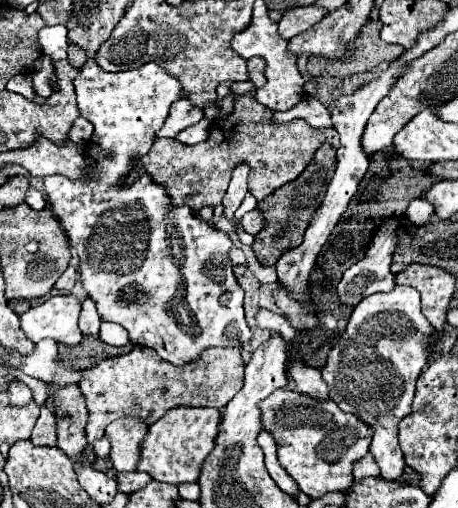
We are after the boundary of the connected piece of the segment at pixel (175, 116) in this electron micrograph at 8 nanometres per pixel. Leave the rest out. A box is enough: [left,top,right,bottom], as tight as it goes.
[155,98,203,138]

